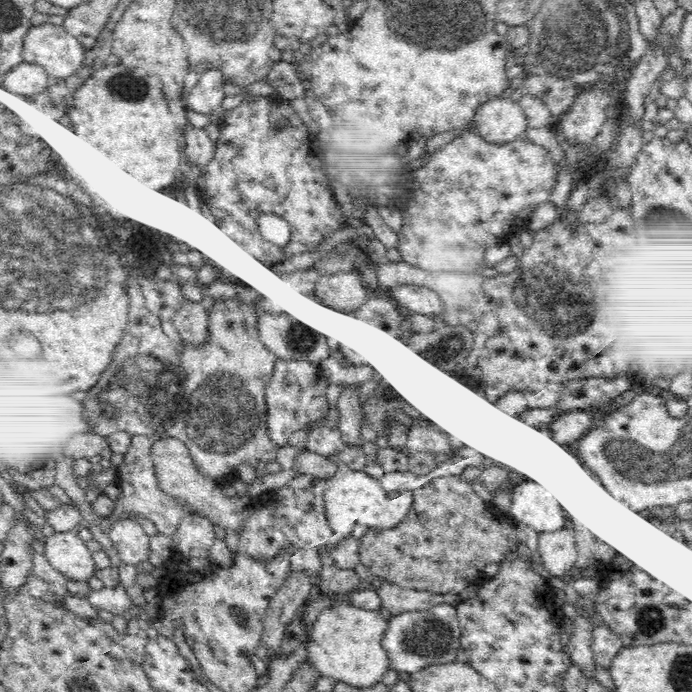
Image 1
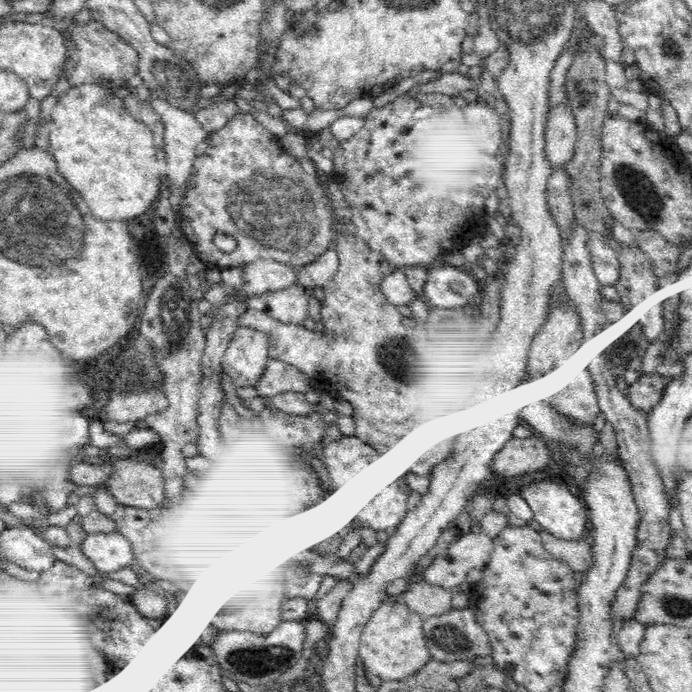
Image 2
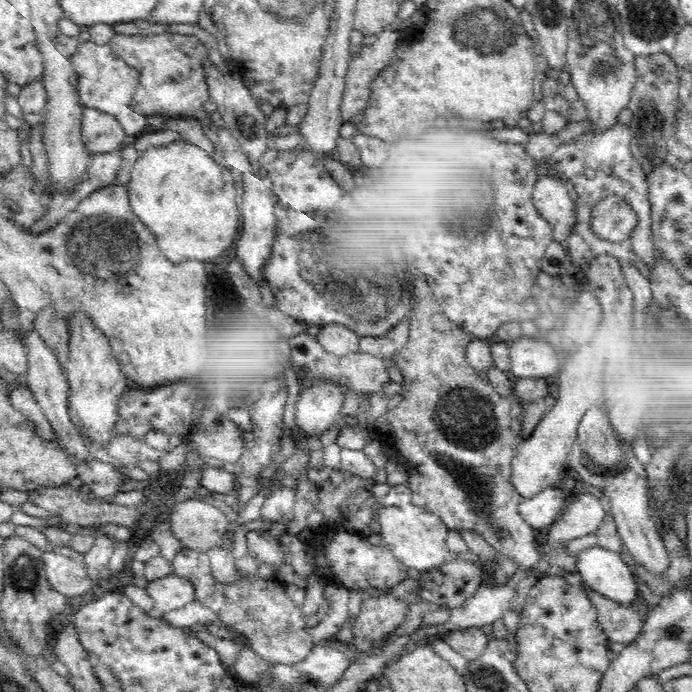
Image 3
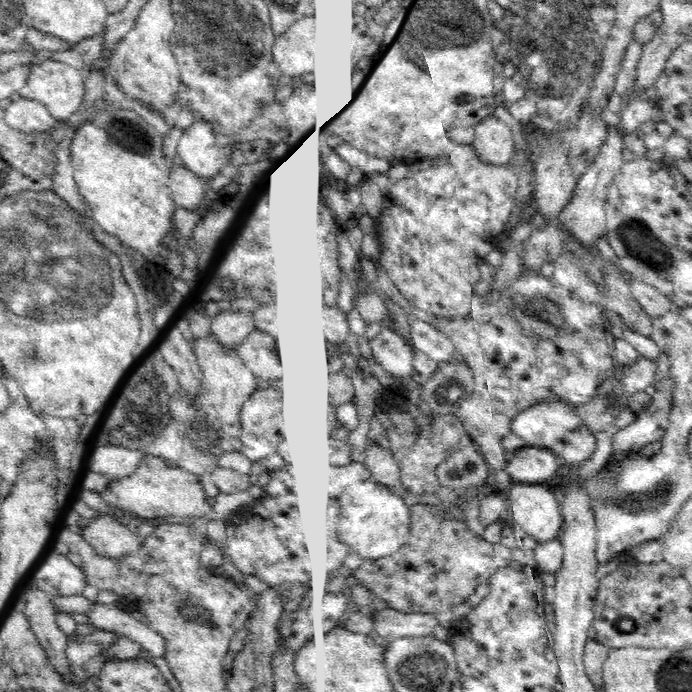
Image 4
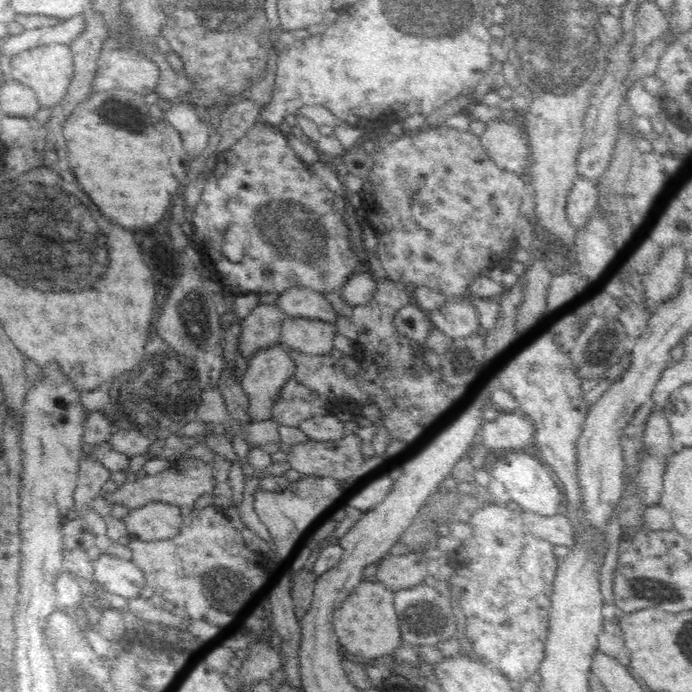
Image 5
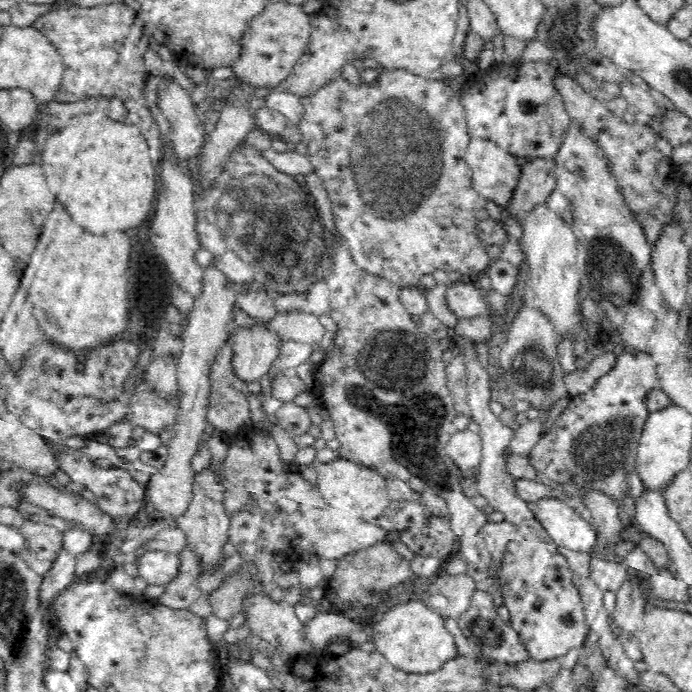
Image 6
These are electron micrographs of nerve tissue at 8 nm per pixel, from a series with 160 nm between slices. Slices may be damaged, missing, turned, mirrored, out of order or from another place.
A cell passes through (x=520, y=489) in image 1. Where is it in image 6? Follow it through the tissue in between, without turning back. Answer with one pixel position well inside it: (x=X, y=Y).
(x=565, y=527)

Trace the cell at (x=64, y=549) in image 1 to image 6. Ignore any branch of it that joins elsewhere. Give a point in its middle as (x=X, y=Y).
(x=156, y=569)

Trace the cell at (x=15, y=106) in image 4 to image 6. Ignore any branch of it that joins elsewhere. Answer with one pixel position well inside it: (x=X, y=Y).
(x=19, y=109)

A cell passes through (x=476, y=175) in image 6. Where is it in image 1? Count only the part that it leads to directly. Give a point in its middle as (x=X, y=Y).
(x=499, y=121)

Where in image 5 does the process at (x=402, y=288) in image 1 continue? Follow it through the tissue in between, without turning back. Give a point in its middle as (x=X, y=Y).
(x=456, y=319)

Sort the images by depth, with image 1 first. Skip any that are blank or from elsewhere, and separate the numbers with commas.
1, 4, 5, 2, 3, 6

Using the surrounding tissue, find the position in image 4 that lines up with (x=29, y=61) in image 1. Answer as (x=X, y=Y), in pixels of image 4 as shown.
(x=26, y=95)

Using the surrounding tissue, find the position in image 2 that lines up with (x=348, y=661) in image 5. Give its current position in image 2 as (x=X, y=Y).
(x=369, y=683)

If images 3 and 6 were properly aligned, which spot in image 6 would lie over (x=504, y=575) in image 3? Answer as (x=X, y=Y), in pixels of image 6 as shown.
(x=445, y=518)

